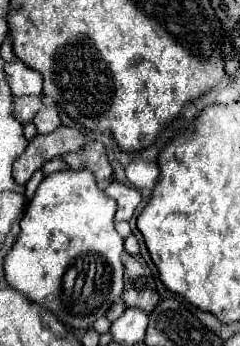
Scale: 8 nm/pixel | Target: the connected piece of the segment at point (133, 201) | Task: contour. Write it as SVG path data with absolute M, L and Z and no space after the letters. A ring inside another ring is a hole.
M119 181L109 183L109 187L105 189L105 195L117 201L115 221L129 221L137 209L137 205L141 203L141 193L133 187L119 183Z

